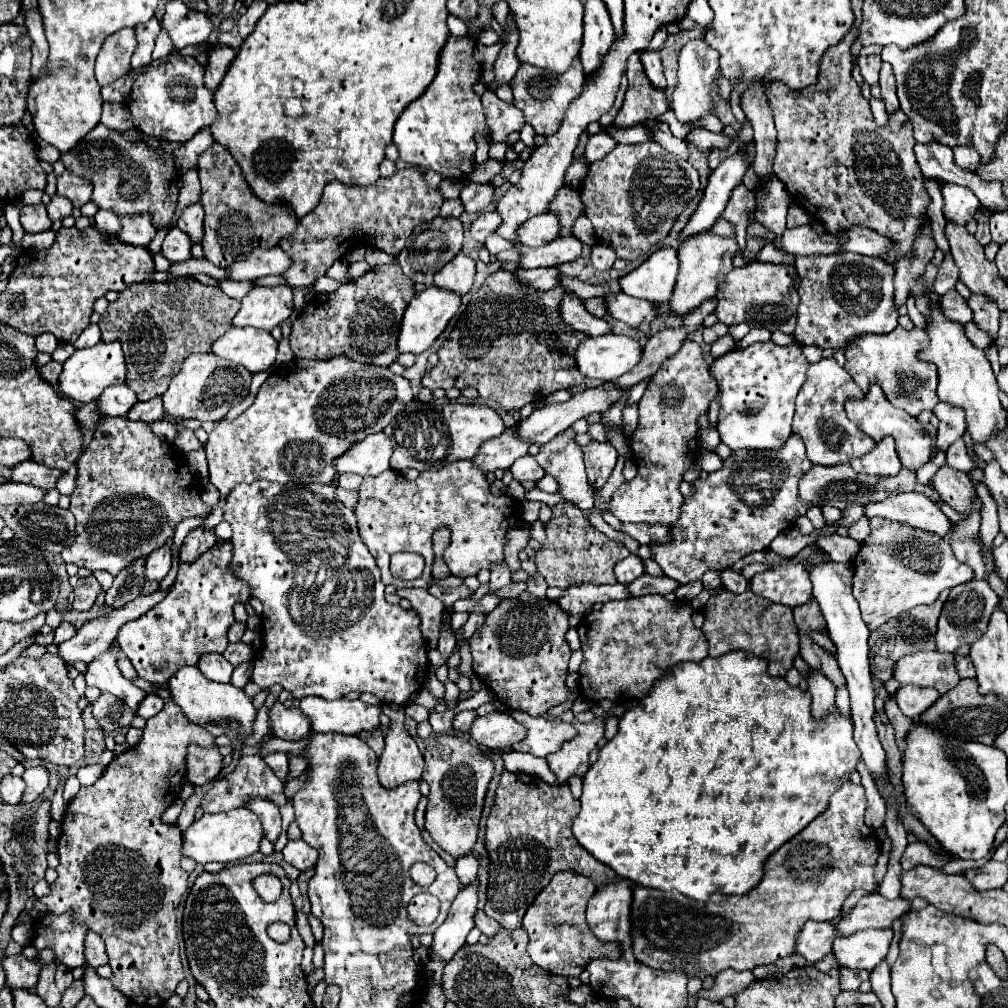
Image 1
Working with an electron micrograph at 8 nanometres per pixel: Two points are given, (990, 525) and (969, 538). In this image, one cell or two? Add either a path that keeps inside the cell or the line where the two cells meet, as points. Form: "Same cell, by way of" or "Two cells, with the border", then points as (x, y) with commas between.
Two cells, with the border (980, 510), (982, 516), (980, 541), (983, 549), (982, 557), (986, 564), (986, 573), (988, 575)

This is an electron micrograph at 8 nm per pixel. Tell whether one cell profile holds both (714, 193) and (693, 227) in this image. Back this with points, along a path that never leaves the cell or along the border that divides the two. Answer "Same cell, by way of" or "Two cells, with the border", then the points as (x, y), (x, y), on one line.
Same cell, by way of (710, 211)

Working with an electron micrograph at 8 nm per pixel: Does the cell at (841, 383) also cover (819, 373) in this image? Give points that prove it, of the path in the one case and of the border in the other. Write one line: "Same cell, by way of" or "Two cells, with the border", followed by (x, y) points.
Same cell, by way of (830, 376)

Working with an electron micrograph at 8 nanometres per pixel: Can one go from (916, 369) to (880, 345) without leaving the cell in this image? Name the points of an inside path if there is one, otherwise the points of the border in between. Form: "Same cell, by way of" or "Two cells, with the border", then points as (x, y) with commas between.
Same cell, by way of (897, 363)

